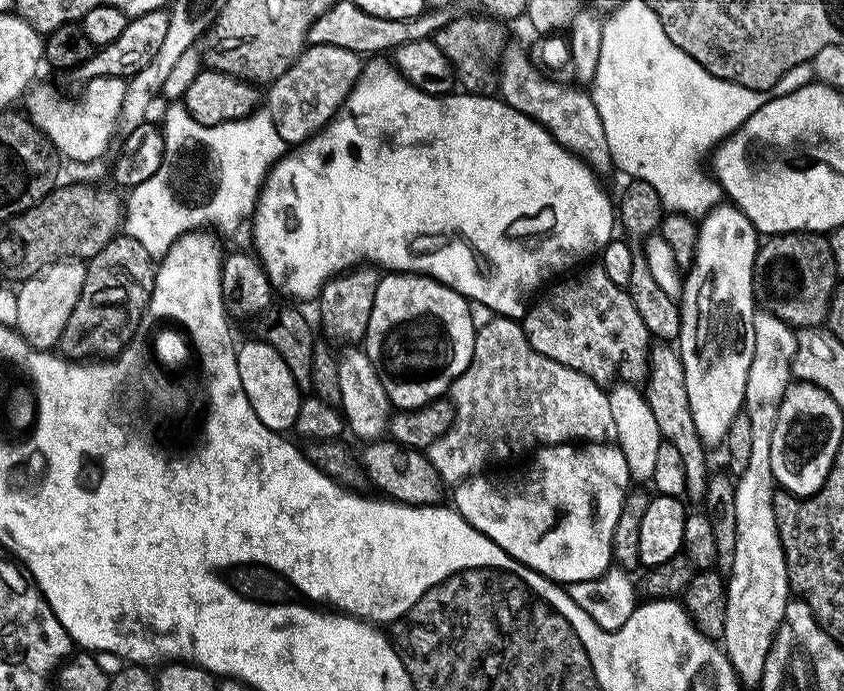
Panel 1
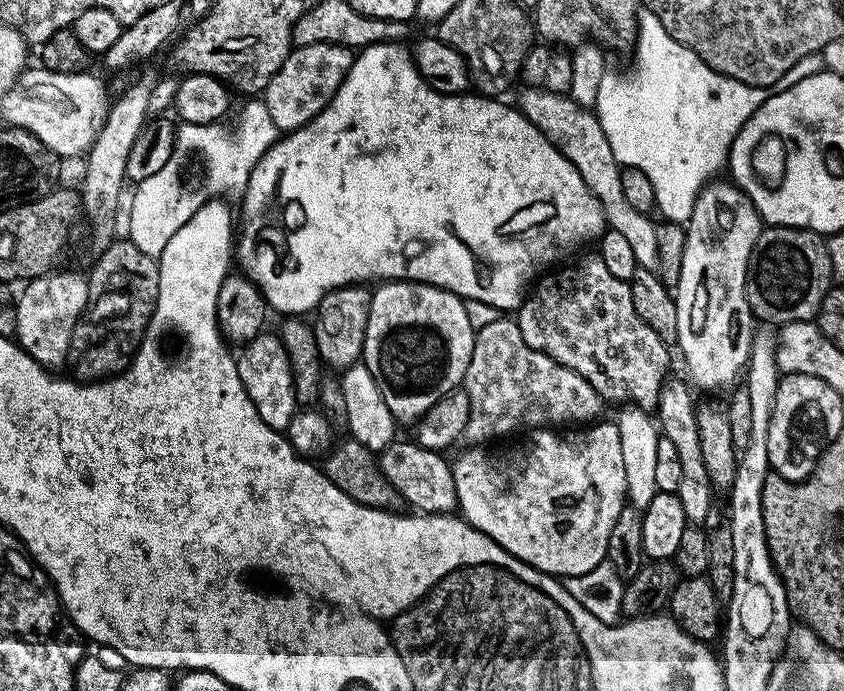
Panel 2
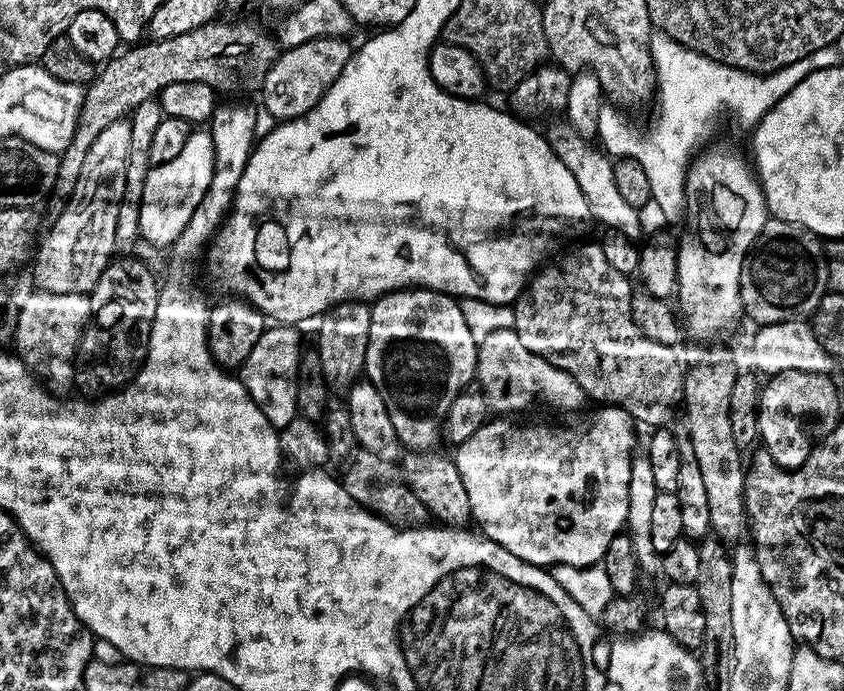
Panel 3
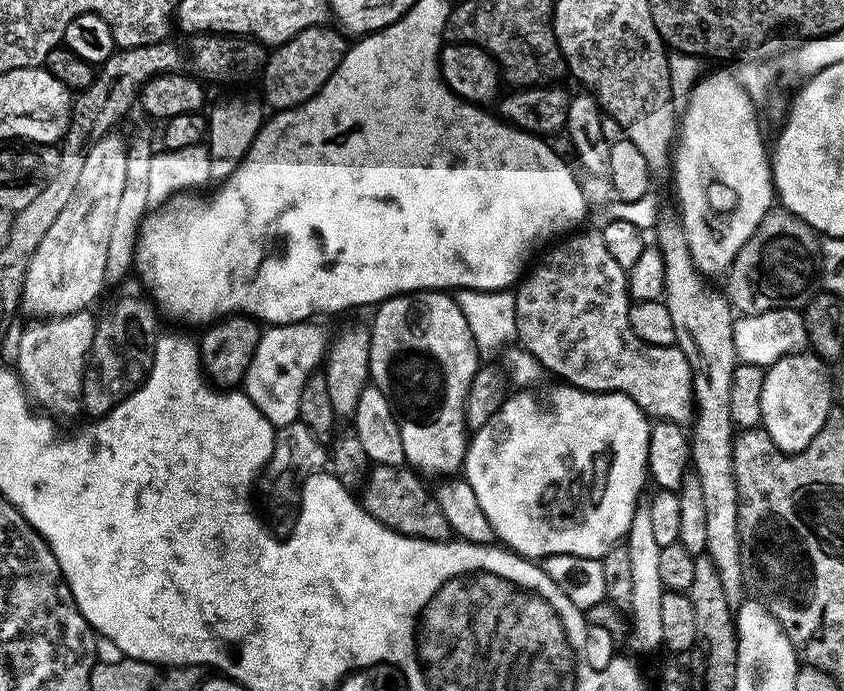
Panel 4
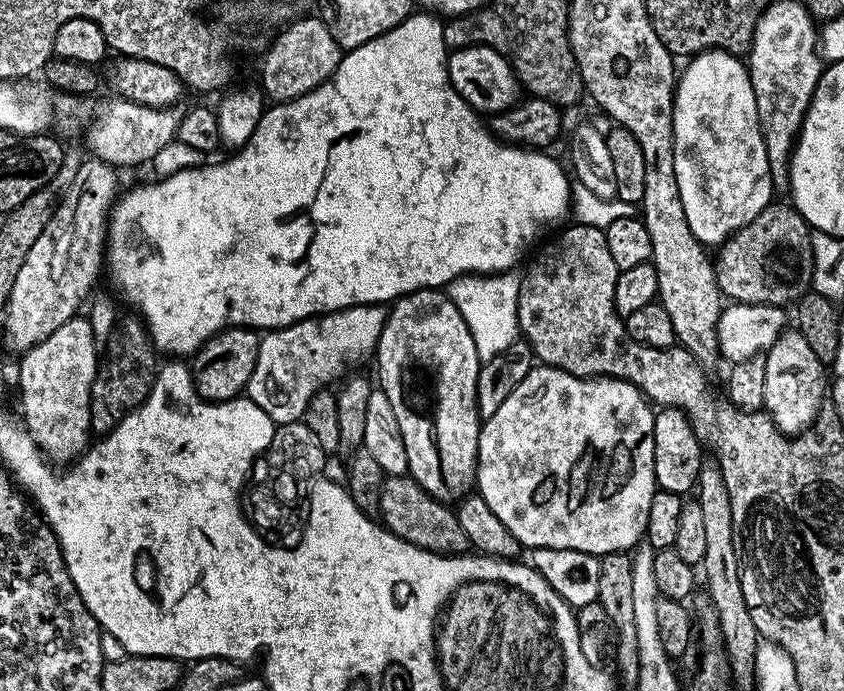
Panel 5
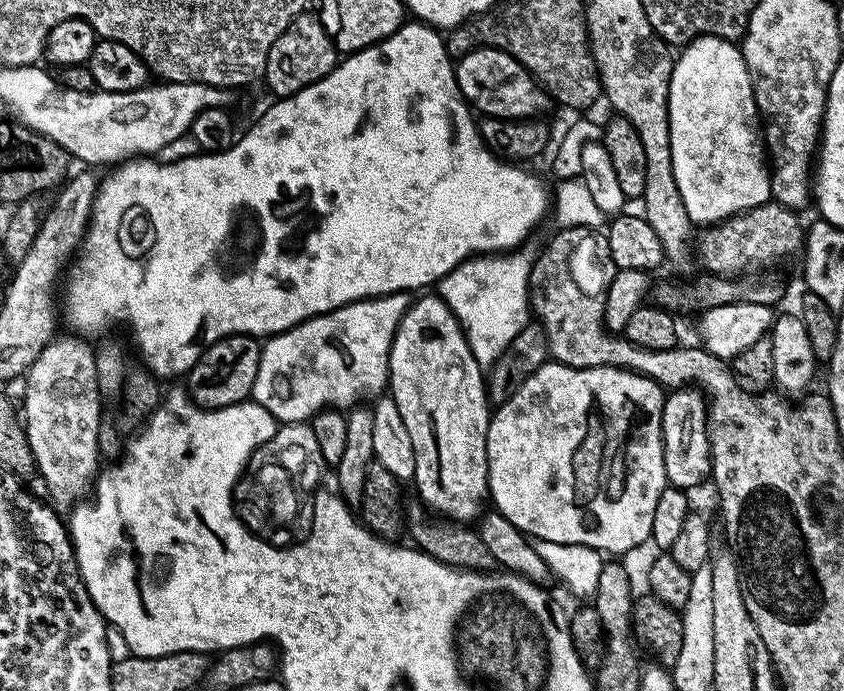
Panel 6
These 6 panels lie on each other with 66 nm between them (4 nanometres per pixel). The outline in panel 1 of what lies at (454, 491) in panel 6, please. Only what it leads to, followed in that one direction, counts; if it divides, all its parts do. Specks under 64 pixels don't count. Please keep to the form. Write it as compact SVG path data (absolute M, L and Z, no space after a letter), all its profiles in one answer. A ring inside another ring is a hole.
M394 272L381 275L378 294L374 294L374 310L370 310L370 326L362 341L382 386L386 386L389 405L393 409L421 408L439 400L451 389L452 384L470 366L474 354L476 327L470 318L469 301L450 286L429 276L414 272Z

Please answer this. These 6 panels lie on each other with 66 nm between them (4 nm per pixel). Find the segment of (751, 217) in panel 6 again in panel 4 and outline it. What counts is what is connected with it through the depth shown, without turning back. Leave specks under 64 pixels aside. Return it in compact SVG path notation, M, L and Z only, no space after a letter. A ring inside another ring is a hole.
M770 210L762 218L756 232L738 250L734 262L728 267L726 279L728 303L737 313L745 316L766 314L779 308L803 309L809 304L821 287L820 283L820 241L821 237L806 222L802 222L792 212Z

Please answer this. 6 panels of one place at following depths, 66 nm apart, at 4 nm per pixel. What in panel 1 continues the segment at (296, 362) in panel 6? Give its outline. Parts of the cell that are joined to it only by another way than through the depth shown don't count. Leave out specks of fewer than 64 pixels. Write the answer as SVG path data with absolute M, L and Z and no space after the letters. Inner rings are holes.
M251 339L245 344L241 343L236 349L238 378L242 378L242 390L246 398L250 398L250 406L254 406L254 414L262 418L262 426L281 434L287 433L295 429L302 390L294 382L290 366L286 366L278 350L274 350L274 346L270 346L265 340Z

